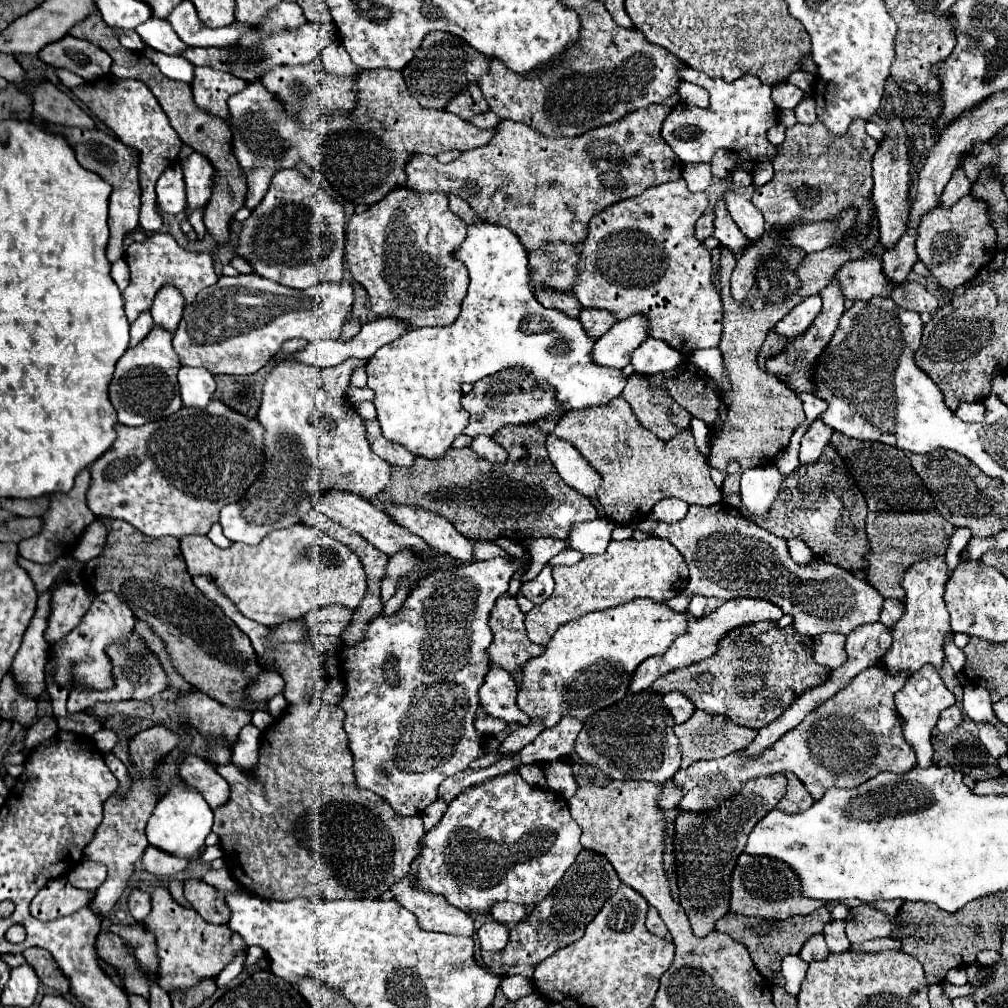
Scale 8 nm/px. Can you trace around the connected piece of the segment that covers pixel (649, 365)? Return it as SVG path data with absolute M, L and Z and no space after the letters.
M646 338L634 352L632 352L632 366L640 374L660 374L666 370L676 368L684 360L684 354L670 348L666 342L656 338Z

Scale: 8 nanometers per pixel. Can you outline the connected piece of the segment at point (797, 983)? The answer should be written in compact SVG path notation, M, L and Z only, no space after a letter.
M784 956L782 958L782 976L786 980L784 988L790 996L796 996L802 986L802 978L806 976L808 964L802 962L800 956Z

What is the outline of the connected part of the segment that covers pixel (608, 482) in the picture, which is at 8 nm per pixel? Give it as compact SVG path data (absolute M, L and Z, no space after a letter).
M618 396L606 406L576 410L566 414L554 436L570 442L602 476L598 502L604 514L616 524L634 524L636 514L648 516L656 502L664 498L680 498L688 504L712 506L722 502L722 490L710 478L706 458L700 456L690 430L682 430L676 438L662 442L650 430L642 428L630 410L630 404Z

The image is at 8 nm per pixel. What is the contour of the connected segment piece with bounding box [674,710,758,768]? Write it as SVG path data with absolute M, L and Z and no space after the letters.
M696 710L688 722L674 726L674 734L678 736L680 746L682 746L680 768L688 768L690 764L698 760L714 760L714 758L722 758L736 750L746 748L746 744L750 744L750 740L754 740L758 732L744 728L744 726L736 726L726 716L712 716L702 710Z

